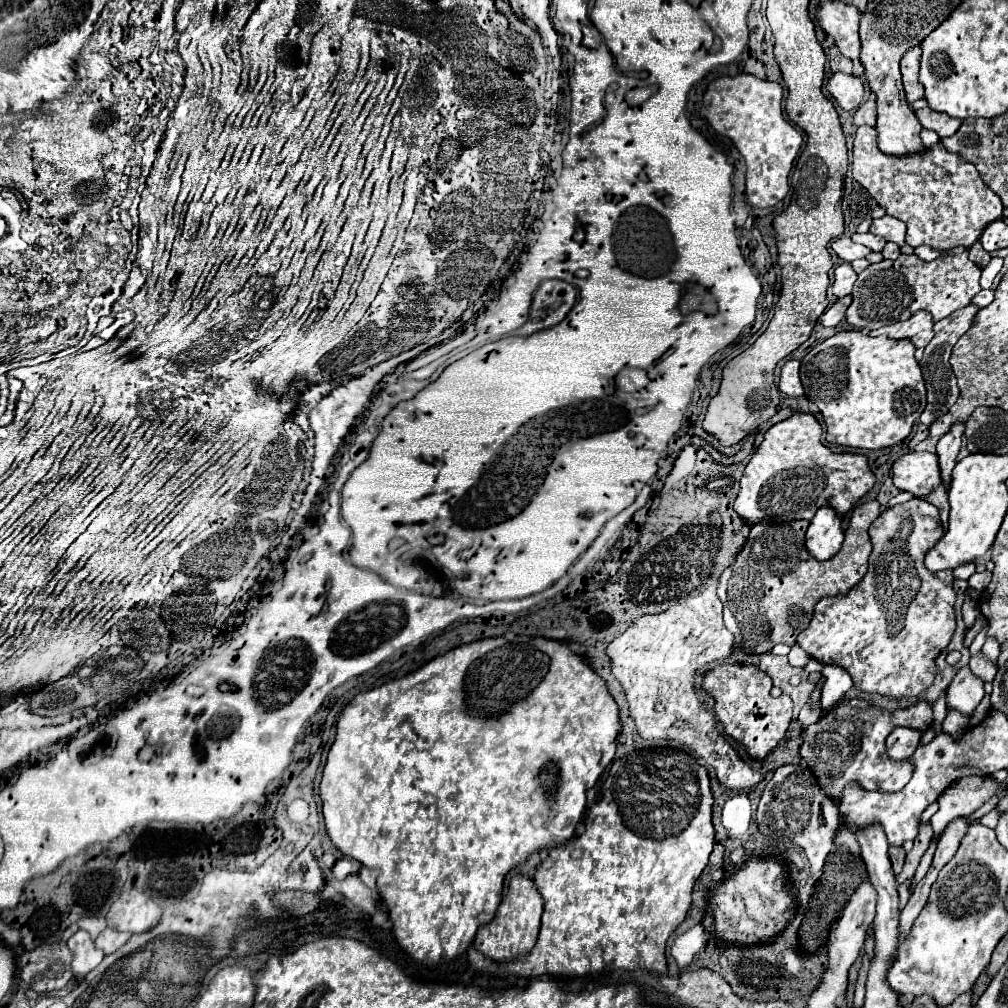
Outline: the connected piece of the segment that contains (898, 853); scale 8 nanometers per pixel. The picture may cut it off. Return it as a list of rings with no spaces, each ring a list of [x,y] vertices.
[[[889,847],[889,857],[891,857],[891,863],[893,863],[893,871],[901,871],[903,859],[905,859],[903,847]]]

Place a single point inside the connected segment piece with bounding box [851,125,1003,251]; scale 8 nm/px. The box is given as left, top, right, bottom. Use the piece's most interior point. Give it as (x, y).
(942, 199)

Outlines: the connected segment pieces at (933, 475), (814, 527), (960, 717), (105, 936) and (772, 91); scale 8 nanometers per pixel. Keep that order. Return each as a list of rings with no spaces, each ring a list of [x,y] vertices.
[[[911,451],[895,459],[891,467],[891,477],[893,477],[893,485],[899,491],[909,491],[915,497],[925,497],[937,485],[941,485],[937,455]]]
[[[821,507],[805,533],[805,547],[817,561],[827,561],[837,555],[843,543],[841,519],[831,507]]]
[[[949,709],[945,721],[943,721],[943,733],[949,733],[949,735],[959,735],[963,731],[969,729],[969,717],[955,711],[955,709]]]
[[[107,927],[107,929],[103,929],[101,935],[95,939],[95,947],[101,949],[101,951],[105,951],[105,953],[113,953],[113,951],[117,951],[121,945],[125,945],[125,943],[129,941],[129,937],[131,937],[131,933],[123,933],[123,931],[115,931],[115,929]]]
[[[741,73],[735,77],[719,77],[709,85],[709,89],[703,97],[701,115],[707,117],[709,125],[719,135],[729,137],[735,143],[735,147],[739,149],[739,153],[743,155],[743,159],[747,163],[747,199],[749,199],[749,203],[753,207],[771,207],[771,205],[779,203],[781,199],[785,199],[785,195],[789,191],[789,171],[801,149],[803,137],[783,117],[783,89],[779,83],[763,81],[749,73]]]

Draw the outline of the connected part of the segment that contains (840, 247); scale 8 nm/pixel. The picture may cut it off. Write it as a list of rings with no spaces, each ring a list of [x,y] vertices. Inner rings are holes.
[[[841,237],[841,239],[835,239],[831,243],[831,249],[839,255],[839,259],[851,263],[855,259],[861,259],[861,257],[867,257],[871,251],[865,247],[865,245],[857,245],[853,243],[849,237]]]

